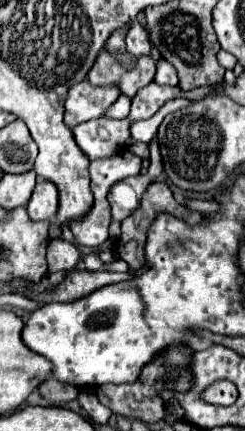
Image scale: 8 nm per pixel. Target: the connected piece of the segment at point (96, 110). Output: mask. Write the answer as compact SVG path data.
M81 81L69 89L69 97L65 101L65 123L69 127L75 127L81 121L89 121L93 117L101 117L113 101L121 95L121 89L117 85L105 85L105 87L93 87L89 81Z

